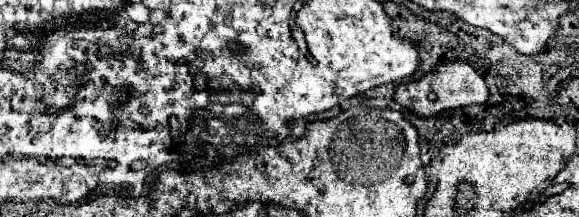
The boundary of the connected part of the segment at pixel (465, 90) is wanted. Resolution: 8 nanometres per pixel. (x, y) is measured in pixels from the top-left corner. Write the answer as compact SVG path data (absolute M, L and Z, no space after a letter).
M463 61L455 63L443 63L437 65L433 73L425 75L421 81L415 83L405 83L395 89L395 101L409 109L413 115L421 119L429 119L433 115L439 115L441 111L449 109L459 109L459 107L469 107L469 105L483 105L489 99L489 89L485 81L477 75L477 71Z

